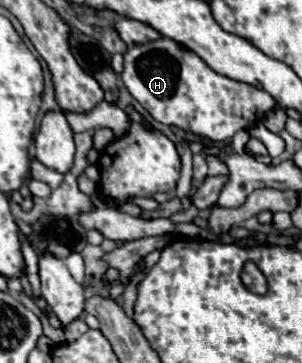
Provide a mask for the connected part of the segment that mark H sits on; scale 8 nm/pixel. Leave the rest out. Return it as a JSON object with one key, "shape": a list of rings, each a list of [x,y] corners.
{"shape":[[[172,38],[130,46],[124,54],[122,80],[154,120],[192,132],[208,142],[230,140],[238,130],[262,122],[266,112],[276,106],[264,90],[216,74],[200,56]]]}

